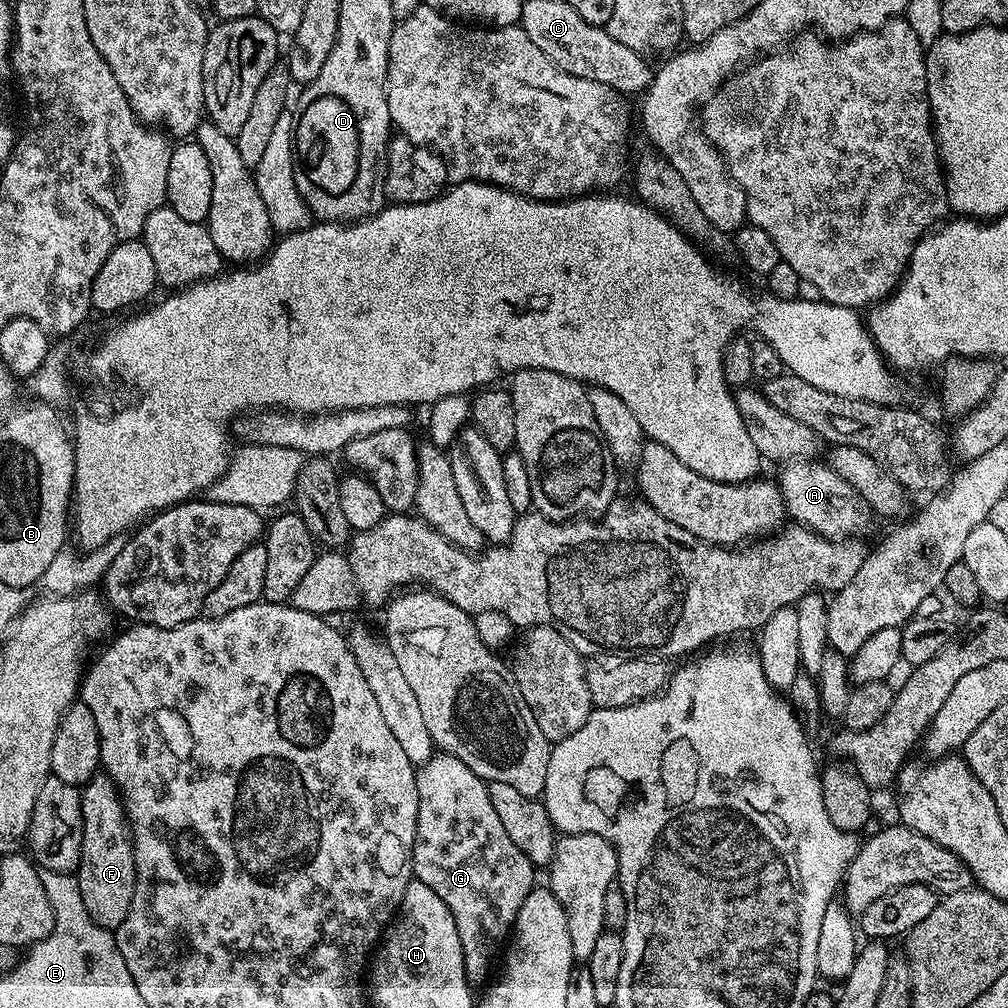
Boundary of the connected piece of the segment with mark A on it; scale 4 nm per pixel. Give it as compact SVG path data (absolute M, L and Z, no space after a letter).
M801 458L785 463L784 468L778 477L780 486L780 493L784 498L784 506L789 517L792 516L797 525L803 526L811 530L811 532L818 532L822 536L829 538L852 538L867 526L871 520L874 520L873 513L870 511L868 503L856 493L854 486L850 486L850 482L846 482L842 478L838 478L838 474L834 474L834 470L829 468L827 463L820 462L812 458Z

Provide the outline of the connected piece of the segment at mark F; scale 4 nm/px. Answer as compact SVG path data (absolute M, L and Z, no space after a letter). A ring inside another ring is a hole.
M97 774L80 788L80 809L82 810L82 854L80 867L74 875L82 890L82 902L86 906L86 914L98 922L98 926L115 930L130 914L130 902L134 898L136 885L136 867L134 866L134 850L132 834L127 816L124 815L124 802L119 788L106 774Z

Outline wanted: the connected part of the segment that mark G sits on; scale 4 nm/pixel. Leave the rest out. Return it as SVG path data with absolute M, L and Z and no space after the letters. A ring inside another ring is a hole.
M448 752L434 754L427 762L416 768L416 785L418 786L418 822L416 823L416 844L412 848L412 875L426 886L430 886L430 890L434 890L434 894L438 894L438 898L442 898L442 902L446 902L446 906L454 918L454 926L458 926L458 942L462 942L464 977L468 979L469 985L477 986L476 984L480 983L483 985L489 979L487 976L488 971L492 968L492 959L495 958L496 951L499 950L500 943L504 940L504 935L507 932L509 935L513 931L518 910L522 910L522 902L526 902L526 898L533 895L532 887L536 884L537 865L532 864L530 858L526 858L526 854L522 854L522 850L518 846L514 846L514 841L511 840L510 834L506 834L506 829L503 828L502 822L498 819L498 813L495 812L494 805L490 802L488 784L476 776L474 770L470 770L470 766L466 766L466 762L454 758Z

